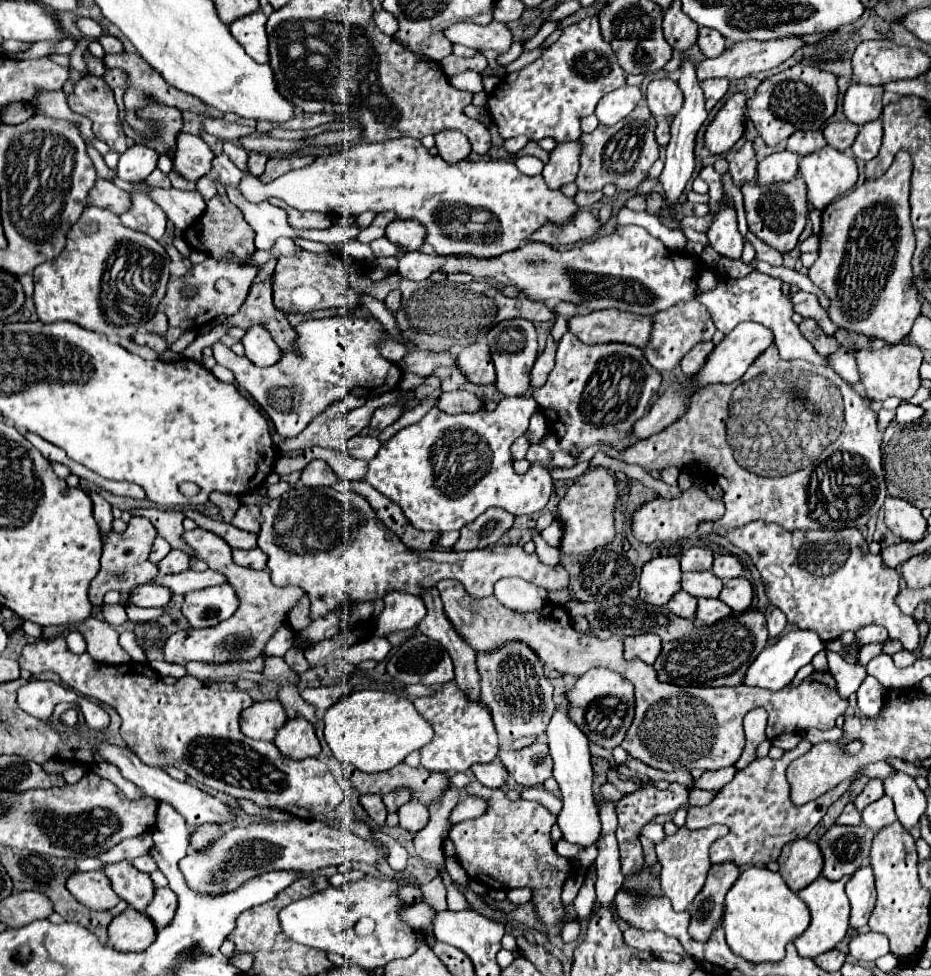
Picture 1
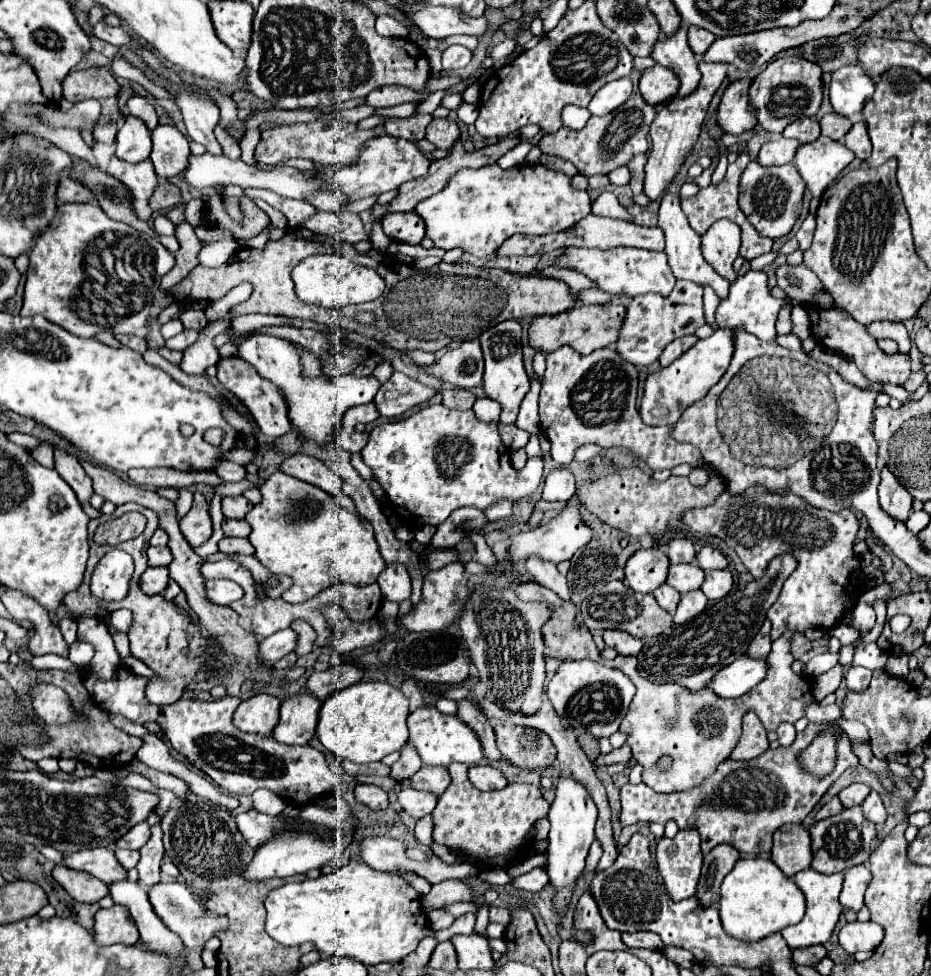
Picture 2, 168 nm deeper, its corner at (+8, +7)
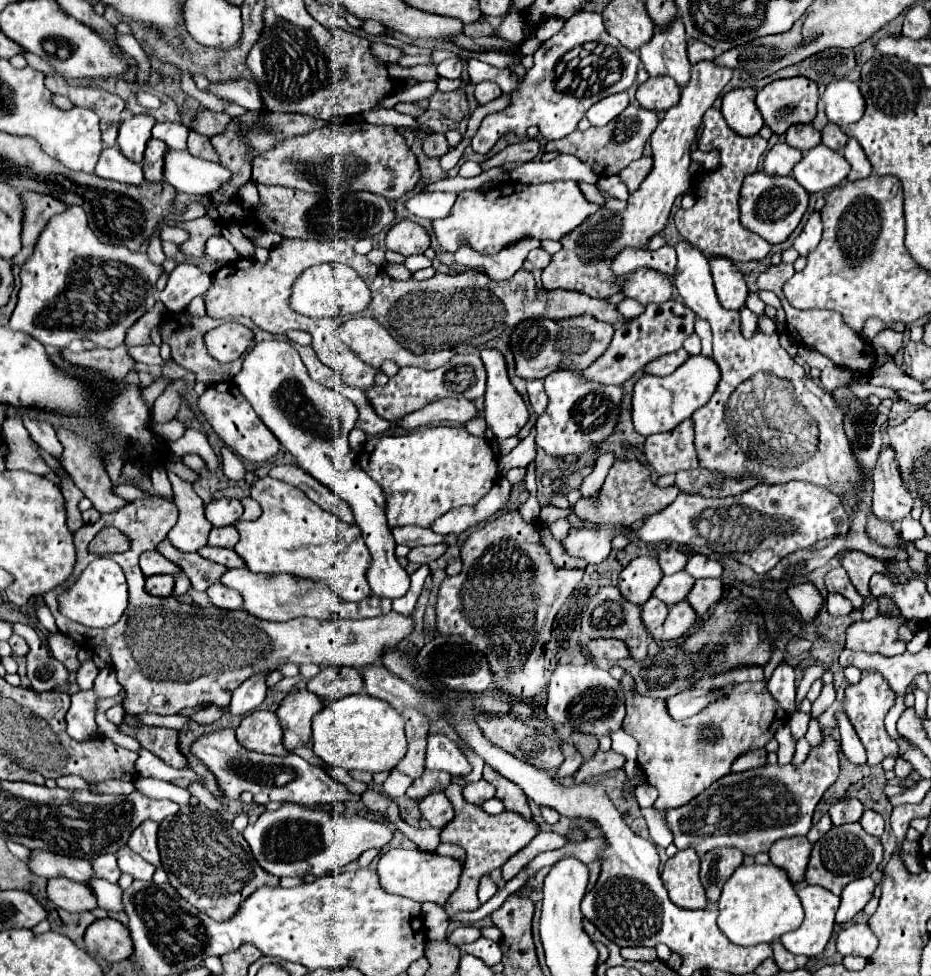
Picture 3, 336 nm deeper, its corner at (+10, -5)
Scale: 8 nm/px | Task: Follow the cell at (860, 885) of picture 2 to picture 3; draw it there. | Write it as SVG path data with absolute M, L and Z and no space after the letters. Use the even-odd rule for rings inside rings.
M859 878L847 884L847 888L841 892L841 906L837 910L835 922L843 924L849 922L859 910L865 908L865 904L871 900L875 890L875 882L871 878Z

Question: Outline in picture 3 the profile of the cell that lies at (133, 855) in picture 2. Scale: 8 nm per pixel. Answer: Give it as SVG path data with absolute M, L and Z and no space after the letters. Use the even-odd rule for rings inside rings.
M105 854L105 856L101 856L99 860L93 862L93 866L95 866L95 872L97 872L99 878L105 878L105 880L115 882L115 884L119 882L121 870L119 870L119 866L117 866L117 856L115 856L115 854Z

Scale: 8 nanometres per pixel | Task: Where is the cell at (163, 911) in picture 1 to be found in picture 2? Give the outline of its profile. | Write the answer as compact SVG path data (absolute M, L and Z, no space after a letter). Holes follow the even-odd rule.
M153 826L151 828L151 838L149 842L139 850L141 858L137 862L137 870L139 870L139 880L145 886L153 886L161 880L159 876L159 866L161 866L161 858L163 858L163 842L161 842L161 828Z

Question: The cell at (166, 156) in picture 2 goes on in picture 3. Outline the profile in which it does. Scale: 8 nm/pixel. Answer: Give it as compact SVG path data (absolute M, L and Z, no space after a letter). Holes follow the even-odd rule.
M151 138L147 142L145 158L143 158L143 172L147 182L161 182L163 180L163 166L165 166L165 154L169 146L157 138Z

